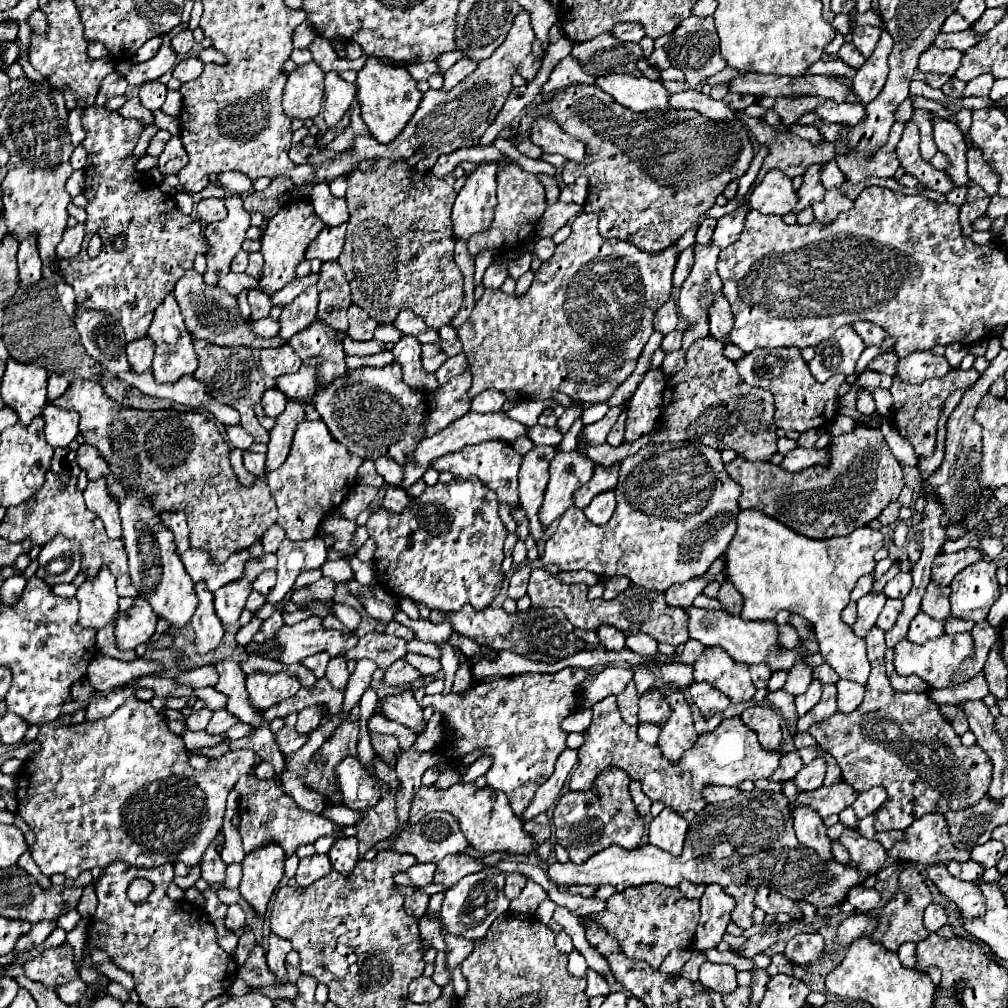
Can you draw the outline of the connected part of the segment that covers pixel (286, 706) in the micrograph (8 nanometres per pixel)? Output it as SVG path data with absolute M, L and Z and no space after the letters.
M320 678L312 688L300 688L300 692L274 708L268 708L264 712L264 718L270 722L274 718L286 718L290 712L300 712L308 706L318 706L324 704L330 708L330 714L340 714L342 712L342 700L344 700L344 690L334 690L326 678Z

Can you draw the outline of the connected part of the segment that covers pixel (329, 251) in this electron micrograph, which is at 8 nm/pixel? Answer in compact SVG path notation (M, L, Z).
M326 226L314 240L312 244L308 246L306 250L306 258L312 260L312 258L318 258L322 262L326 260L336 260L342 252L342 246L344 246L344 234L346 234L346 226L336 226L336 228L330 228Z

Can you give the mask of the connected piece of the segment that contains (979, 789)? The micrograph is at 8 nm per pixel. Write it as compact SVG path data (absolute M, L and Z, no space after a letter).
M874 626L864 640L866 640L868 658L872 664L864 702L852 714L836 712L828 720L820 720L808 732L816 738L820 748L824 748L836 758L838 766L842 768L844 782L856 788L856 792L866 792L872 786L882 786L888 792L886 802L876 812L876 820L874 820L876 832L904 830L926 812L946 814L950 810L976 806L984 798L992 782L990 756L978 744L972 744L968 748L962 746L960 736L954 732L950 720L946 720L940 714L940 706L934 700L930 700L930 696L896 692L890 686L890 680L886 678L886 672L884 672L884 652L886 652L884 632L880 632L878 626Z

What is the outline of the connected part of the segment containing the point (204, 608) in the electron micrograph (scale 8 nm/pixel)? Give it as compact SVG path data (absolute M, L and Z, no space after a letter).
M200 580L196 584L196 594L198 594L200 602L198 602L198 608L196 608L190 624L196 630L196 650L198 650L198 654L206 654L206 652L212 652L220 644L226 628L222 626L220 618L216 616L214 594L206 588L204 580Z

